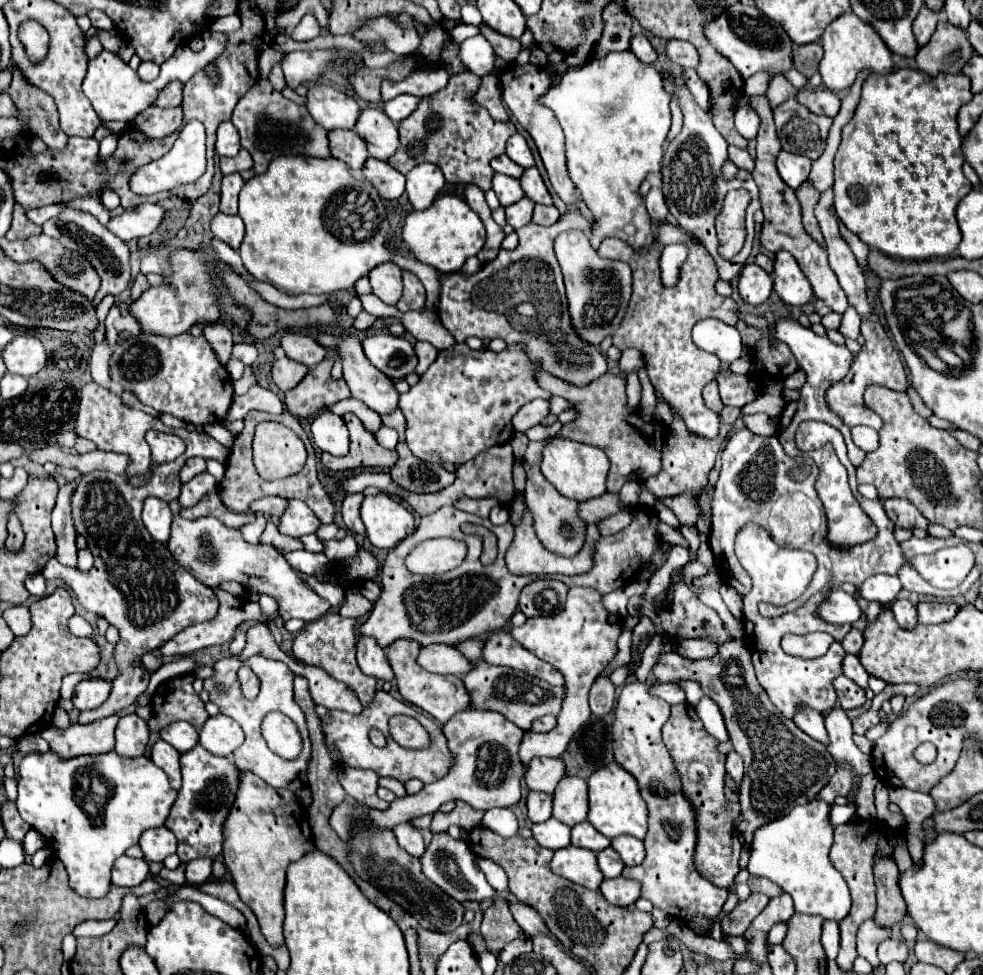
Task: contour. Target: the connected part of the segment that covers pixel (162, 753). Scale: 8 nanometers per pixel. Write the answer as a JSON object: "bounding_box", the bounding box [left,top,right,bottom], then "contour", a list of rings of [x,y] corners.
{"bounding_box":[151,741,181,789],"contour":[[[157,741],[157,743],[153,745],[153,749],[151,749],[151,759],[153,759],[153,763],[159,765],[159,767],[167,773],[173,789],[179,789],[179,787],[181,787],[179,757],[181,757],[181,753],[179,753],[173,745],[169,745],[167,741]]]}

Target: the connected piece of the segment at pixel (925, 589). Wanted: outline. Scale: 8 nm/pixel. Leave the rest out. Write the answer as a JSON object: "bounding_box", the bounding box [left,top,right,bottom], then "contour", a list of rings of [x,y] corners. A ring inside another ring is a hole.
{"bounding_box":[899,567,965,598],"contour":[[[903,567],[903,571],[899,571],[899,579],[903,589],[907,591],[913,591],[913,593],[919,593],[919,595],[933,595],[937,598],[955,597],[957,595],[965,595],[965,583],[959,585],[955,591],[939,591],[935,587],[931,587],[927,581],[919,579],[919,573],[917,571],[911,571],[911,567]]]}

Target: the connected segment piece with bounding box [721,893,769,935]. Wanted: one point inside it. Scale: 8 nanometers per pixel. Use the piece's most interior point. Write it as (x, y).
(738, 920)

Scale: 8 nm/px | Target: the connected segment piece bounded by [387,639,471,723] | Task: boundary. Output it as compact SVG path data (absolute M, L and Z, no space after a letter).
M411 639L395 641L395 643L391 643L391 647L387 647L387 659L393 667L397 689L407 703L421 707L423 711L427 711L437 721L447 723L455 713L467 709L467 703L471 703L471 699L467 699L467 689L463 687L459 677L455 677L455 683L453 683L445 675L435 675L435 673L423 671L419 665L415 665L415 655L419 655L419 649L421 649L421 645L411 641Z

